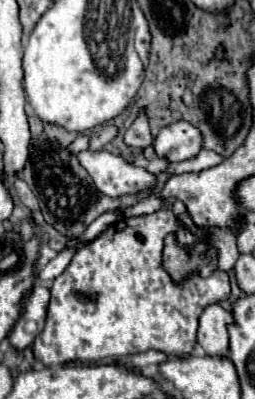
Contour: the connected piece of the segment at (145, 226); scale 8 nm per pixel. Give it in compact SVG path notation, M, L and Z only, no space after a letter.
M159 209L151 215L123 217L111 227L107 227L97 239L79 247L69 263L69 267L53 281L51 301L47 311L45 329L33 343L33 353L43 365L63 365L67 361L87 363L87 361L109 361L123 355L135 355L149 349L163 351L173 357L189 357L197 345L199 315L205 307L219 303L231 295L229 275L225 271L215 271L211 277L193 275L185 283L173 283L171 277L161 267L163 239L167 233L175 233L181 243L195 245L195 251L203 251L203 245L195 243L195 237L177 225L171 209Z

